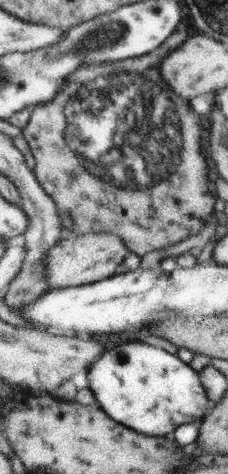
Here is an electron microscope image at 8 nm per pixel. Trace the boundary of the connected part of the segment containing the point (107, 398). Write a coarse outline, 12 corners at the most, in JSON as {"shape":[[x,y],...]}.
{"shape":[[146,342],[87,372],[116,422],[171,436],[208,414],[199,371]]}

